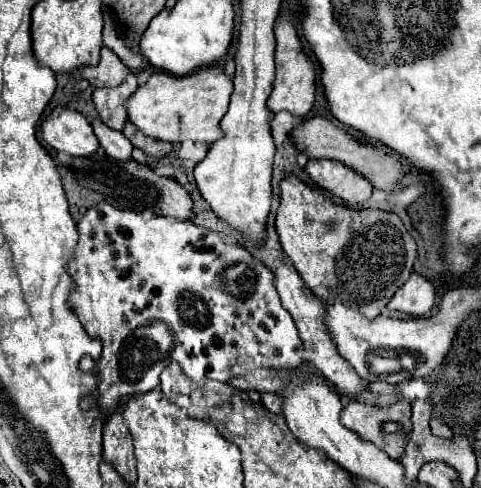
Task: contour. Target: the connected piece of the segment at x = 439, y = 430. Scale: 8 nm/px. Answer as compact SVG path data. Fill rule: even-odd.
M432 418L430 420L430 428L432 428L432 434L436 434L440 438L452 438L452 430L442 418Z

